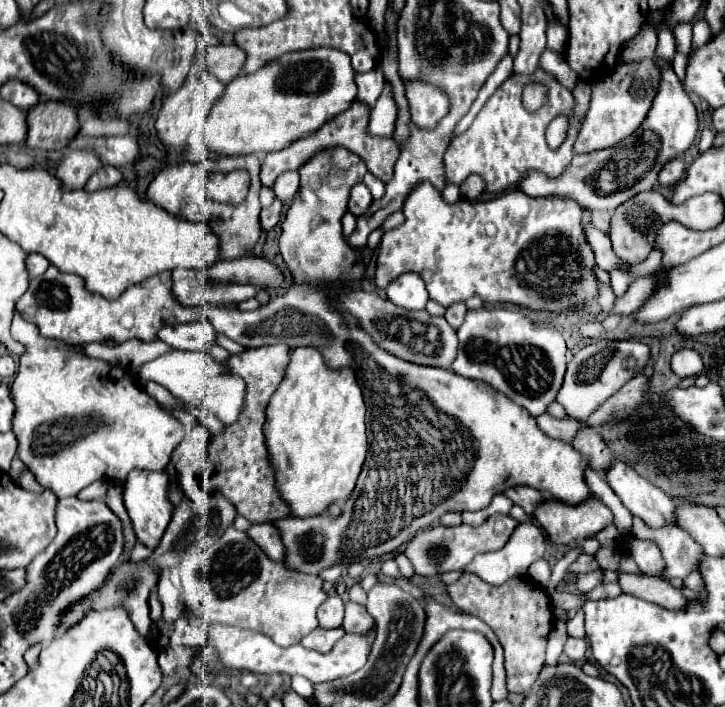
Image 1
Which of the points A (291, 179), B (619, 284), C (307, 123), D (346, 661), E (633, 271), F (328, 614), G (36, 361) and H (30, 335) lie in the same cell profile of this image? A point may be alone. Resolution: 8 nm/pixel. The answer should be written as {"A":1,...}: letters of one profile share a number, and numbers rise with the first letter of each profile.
{"A":1,"B":2,"C":3,"D":4,"E":2,"F":5,"G":6,"H":6}

